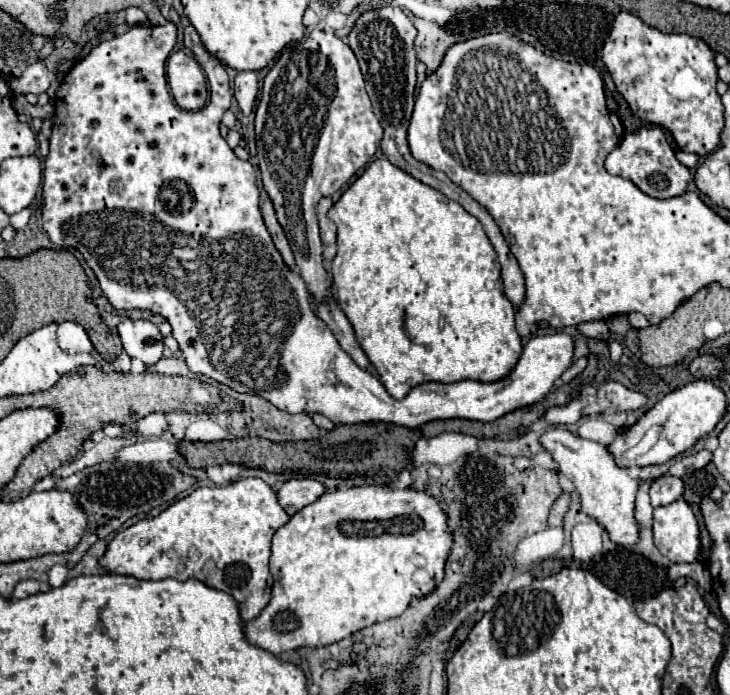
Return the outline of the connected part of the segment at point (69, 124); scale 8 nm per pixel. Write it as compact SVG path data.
M166 22L162 26L134 26L122 36L114 36L112 40L104 40L96 44L84 60L72 66L72 70L66 74L62 80L58 92L56 92L56 118L52 124L52 136L50 136L50 154L44 160L44 208L42 208L42 220L44 220L44 230L50 240L62 238L62 248L76 248L86 264L94 270L100 288L108 302L118 308L118 310L130 310L130 308L142 308L142 310L154 310L156 314L164 316L172 330L174 338L180 344L180 350L184 354L184 360L188 368L196 374L204 374L220 384L230 386L236 392L246 392L246 394L256 394L268 402L272 402L276 408L296 414L296 412L306 412L306 414L322 414L330 418L334 424L360 424L360 422L388 422L388 424L398 424L406 428L416 428L424 422L430 420L440 420L440 418L466 418L466 420L478 420L478 422L492 422L516 408L530 406L534 402L540 402L554 386L554 382L570 368L572 356L574 356L574 338L566 332L554 332L554 334L544 334L544 336L534 336L530 342L524 346L522 356L514 370L500 382L474 382L474 380L462 380L454 384L440 384L440 382L426 382L410 390L410 394L402 400L392 398L382 382L368 374L364 368L360 368L352 358L340 348L336 342L334 334L328 330L328 326L312 312L310 308L310 294L308 288L304 286L304 280L296 276L288 266L282 262L280 252L274 248L272 238L264 226L260 208L258 208L258 188L256 188L256 174L250 162L242 162L236 158L232 148L226 144L226 140L220 136L218 126L222 120L222 114L230 108L232 94L230 94L230 84L228 84L228 74L218 58L200 58L200 64L204 68L204 74L208 78L208 88L210 88L210 100L204 108L196 112L182 110L180 106L170 100L170 86L166 80L166 60L170 52L176 46L176 26L172 22Z

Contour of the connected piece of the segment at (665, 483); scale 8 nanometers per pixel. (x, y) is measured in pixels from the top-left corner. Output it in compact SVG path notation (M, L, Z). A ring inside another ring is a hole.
M670 474L660 476L650 486L650 498L652 498L654 508L672 504L672 502L680 500L682 494L684 494L684 482L680 478L676 478L676 476L670 476Z

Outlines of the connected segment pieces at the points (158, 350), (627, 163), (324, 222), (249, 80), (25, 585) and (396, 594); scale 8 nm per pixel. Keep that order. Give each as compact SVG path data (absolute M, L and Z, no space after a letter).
M124 318L118 324L118 336L130 358L138 358L146 366L152 366L162 358L162 334L150 320Z
M644 126L636 132L628 132L624 140L606 156L604 164L610 174L632 180L644 194L660 200L684 194L692 176L690 170L676 160L668 136L660 126Z
M322 198L318 204L318 224L320 224L320 236L322 236L322 254L324 260L330 264L336 256L336 224L328 218L328 210L332 208L332 198Z
M238 72L234 80L234 96L244 114L250 114L258 96L258 78L254 72Z
M24 580L24 582L20 582L14 588L14 598L16 600L22 600L22 598L32 596L32 594L38 594L38 592L40 592L40 584L36 580Z
M354 486L334 490L296 512L272 540L270 572L274 576L272 600L254 622L246 622L246 638L270 654L302 646L328 646L366 626L400 616L412 598L428 596L444 578L446 558L452 550L448 516L436 498L414 488Z

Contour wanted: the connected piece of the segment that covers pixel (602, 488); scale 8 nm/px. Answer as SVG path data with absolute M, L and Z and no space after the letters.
M554 426L540 436L542 448L552 456L558 466L558 472L570 478L582 498L582 510L596 518L610 534L616 544L630 546L638 540L638 524L634 520L634 498L640 488L640 480L628 476L628 472L616 466L612 454L606 446L590 442L570 432L564 426Z

